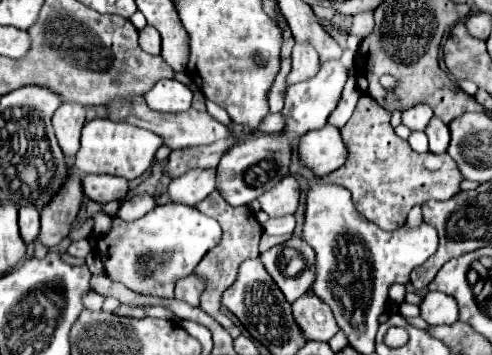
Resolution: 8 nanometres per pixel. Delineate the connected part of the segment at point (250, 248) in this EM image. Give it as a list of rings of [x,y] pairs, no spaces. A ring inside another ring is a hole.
[[[217,190],[211,192],[201,204],[197,204],[197,210],[205,212],[205,214],[211,216],[211,218],[217,218],[217,222],[219,222],[221,228],[223,228],[223,238],[221,238],[221,242],[219,242],[213,250],[209,250],[209,252],[203,256],[203,260],[197,264],[197,268],[195,268],[195,276],[203,278],[203,280],[205,280],[205,286],[207,286],[207,288],[203,290],[203,294],[201,294],[201,306],[203,306],[203,310],[205,310],[209,316],[217,316],[219,310],[221,310],[221,296],[223,296],[223,292],[235,282],[239,264],[241,264],[243,260],[257,258],[257,256],[259,256],[257,246],[259,246],[259,238],[261,238],[263,230],[259,230],[259,222],[255,220],[253,212],[251,212],[247,206],[239,206],[239,208],[229,206],[229,204],[221,198],[221,194],[219,194]]]

